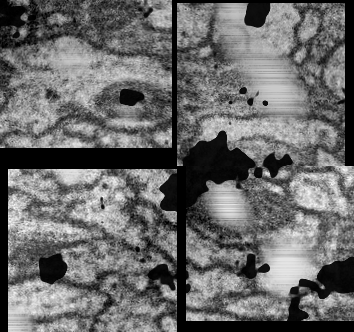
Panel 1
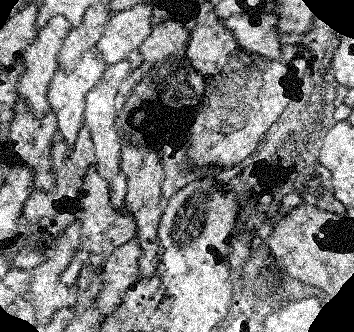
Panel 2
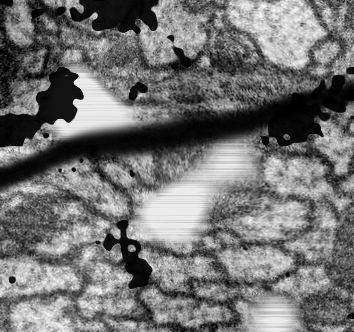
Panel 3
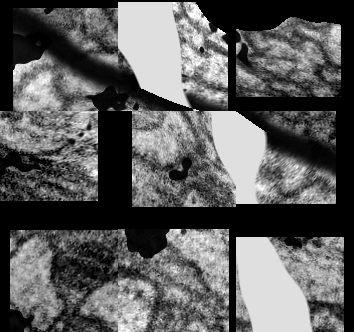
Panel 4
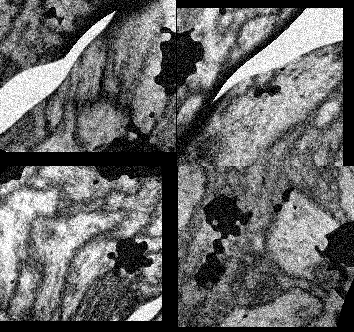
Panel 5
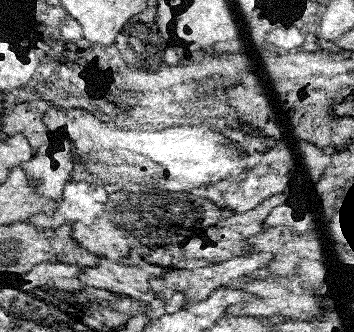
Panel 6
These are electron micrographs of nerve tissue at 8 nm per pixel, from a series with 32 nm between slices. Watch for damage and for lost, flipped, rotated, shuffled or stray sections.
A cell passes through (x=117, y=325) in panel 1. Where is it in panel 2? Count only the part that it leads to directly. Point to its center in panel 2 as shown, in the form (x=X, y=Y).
(x=29, y=144)

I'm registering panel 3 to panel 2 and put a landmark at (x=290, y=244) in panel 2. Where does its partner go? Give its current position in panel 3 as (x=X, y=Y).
(x=162, y=44)

